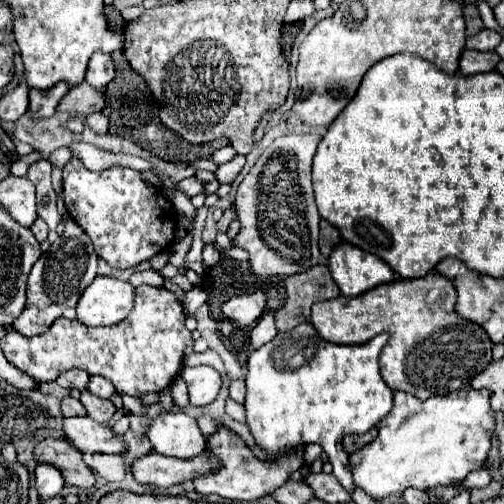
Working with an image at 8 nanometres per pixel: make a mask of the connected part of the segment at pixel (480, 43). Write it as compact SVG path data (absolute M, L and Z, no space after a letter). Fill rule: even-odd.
M483 28L479 34L467 38L467 48L473 48L473 50L481 50L481 52L487 52L487 50L495 50L502 40L502 36L495 30L489 30L489 28Z

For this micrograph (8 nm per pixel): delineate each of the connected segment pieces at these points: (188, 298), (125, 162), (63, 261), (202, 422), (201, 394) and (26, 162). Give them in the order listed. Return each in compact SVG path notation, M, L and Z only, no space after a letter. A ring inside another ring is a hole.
M193 286L191 290L187 290L183 294L183 308L185 308L185 312L189 316L193 316L197 312L197 308L205 304L205 300L207 300L207 292L201 290L201 288L197 288L197 286Z
M73 144L71 146L73 156L77 156L83 166L91 172L101 172L103 168L111 168L111 166L127 166L127 168L135 168L135 170L151 170L151 164L139 156L133 154L113 154L113 152L103 152L91 144Z
M73 220L67 222L65 232L51 244L51 248L41 254L31 268L27 282L27 306L23 314L13 322L13 328L25 336L37 336L47 332L47 328L61 316L65 308L73 308L83 294L83 290L97 276L97 254L93 252L93 244L85 238L83 228L79 228Z
M203 414L203 416L199 416L197 418L197 426L201 428L201 432L205 434L205 436L209 436L209 434L213 434L215 430L217 430L217 426L219 426L221 422L217 422L217 420L213 420L211 416L207 416L207 414Z
M195 366L183 370L183 380L189 388L191 406L207 406L215 400L221 388L221 376L211 366Z
M37 152L27 154L27 156L19 158L17 162L11 162L11 164L9 164L9 172L11 172L11 174L15 174L15 176L25 176L27 168L29 168L35 160L37 160Z

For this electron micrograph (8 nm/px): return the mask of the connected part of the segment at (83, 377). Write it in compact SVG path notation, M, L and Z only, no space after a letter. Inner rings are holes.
M67 370L57 376L57 384L63 388L69 388L69 390L71 388L83 390L87 386L87 380L89 380L89 374L85 370Z

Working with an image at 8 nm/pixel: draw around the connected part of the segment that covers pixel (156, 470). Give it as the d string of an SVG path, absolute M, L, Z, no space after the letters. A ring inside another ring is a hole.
M145 454L131 464L133 478L139 484L169 488L173 484L181 484L185 480L193 480L201 474L207 474L219 466L217 458L209 454L199 454L193 460L179 460L161 454Z

